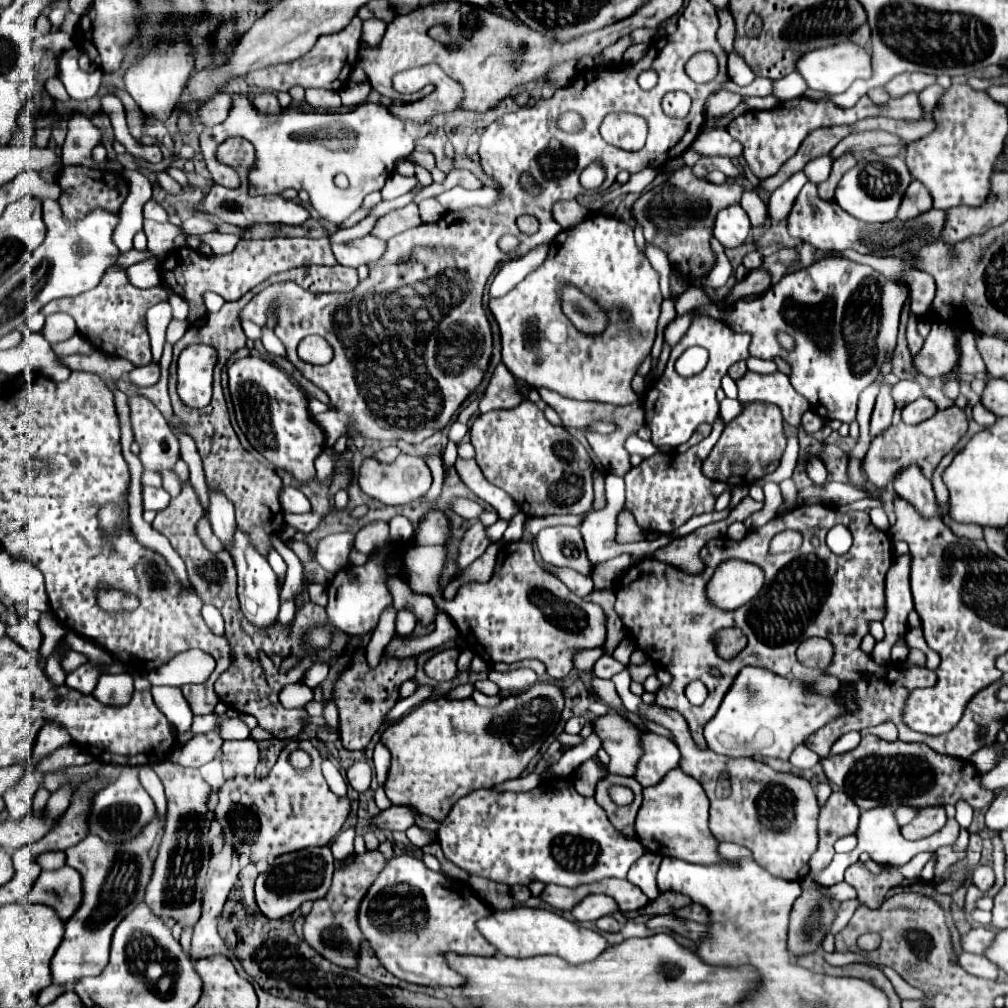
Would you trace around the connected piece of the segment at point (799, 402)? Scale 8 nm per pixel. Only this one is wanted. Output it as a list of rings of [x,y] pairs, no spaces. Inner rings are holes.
[[[748,371],[736,381],[736,385],[740,401],[774,403],[782,409],[784,421],[792,427],[798,427],[802,415],[810,409],[810,403],[796,393],[796,389],[790,385],[790,379],[780,371],[774,375],[758,375]]]

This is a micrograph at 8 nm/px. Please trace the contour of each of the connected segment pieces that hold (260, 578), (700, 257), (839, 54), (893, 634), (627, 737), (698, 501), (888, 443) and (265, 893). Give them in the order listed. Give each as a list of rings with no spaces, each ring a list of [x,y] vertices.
[[[238,527],[234,529],[232,541],[228,545],[224,545],[224,549],[232,555],[232,559],[236,563],[236,571],[238,571],[238,599],[240,599],[240,607],[242,607],[242,613],[246,615],[246,619],[252,621],[258,627],[266,627],[266,625],[274,623],[274,619],[278,617],[280,587],[278,587],[278,577],[272,571],[268,559],[254,549],[248,533],[238,529]]]
[[[690,167],[670,171],[668,181],[646,191],[636,201],[636,221],[644,227],[644,237],[648,243],[664,249],[668,259],[680,269],[684,279],[694,281],[708,275],[714,267],[714,253],[710,249],[710,235],[714,227],[716,213],[732,203],[734,197],[740,197],[742,189],[734,183],[714,185],[704,179],[694,177]]]
[[[844,41],[834,47],[810,51],[808,55],[804,55],[798,61],[798,71],[806,79],[810,89],[836,95],[836,93],[846,91],[856,79],[870,79],[872,77],[872,55],[870,55],[870,49],[860,47],[852,41]]]
[[[902,555],[892,561],[892,567],[886,575],[886,615],[882,619],[886,637],[880,643],[876,643],[872,651],[872,659],[878,665],[890,663],[892,647],[908,633],[908,613],[914,609],[908,577],[910,557]]]
[[[616,713],[594,717],[594,731],[602,739],[602,747],[610,757],[608,769],[618,775],[634,775],[636,765],[644,755],[642,733]]]
[[[718,419],[718,423],[714,423],[712,433],[706,439],[702,439],[698,445],[690,447],[686,453],[676,453],[676,451],[656,453],[644,459],[638,467],[632,467],[624,475],[624,481],[626,481],[624,509],[634,515],[642,531],[672,533],[682,523],[686,523],[692,515],[712,513],[716,499],[710,495],[712,481],[704,477],[702,461],[712,451],[722,429],[724,429],[724,423],[722,419]]]
[[[956,405],[938,411],[934,417],[930,417],[918,425],[906,425],[906,423],[890,425],[884,433],[880,433],[872,439],[870,449],[862,461],[862,469],[868,477],[868,481],[876,489],[884,489],[890,481],[894,481],[894,477],[898,475],[900,469],[910,467],[910,465],[918,465],[922,469],[924,477],[932,479],[932,473],[938,467],[940,459],[956,447],[956,443],[960,441],[960,437],[966,431],[968,431],[966,413]]]
[[[308,847],[302,851],[286,853],[274,861],[274,865],[256,879],[256,903],[268,919],[282,919],[292,915],[304,901],[322,899],[332,883],[334,857],[330,847]]]

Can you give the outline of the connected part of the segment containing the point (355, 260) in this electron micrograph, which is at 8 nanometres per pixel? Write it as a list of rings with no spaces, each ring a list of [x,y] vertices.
[[[364,235],[348,243],[330,243],[330,247],[340,265],[360,267],[378,261],[386,251],[386,241],[380,241],[374,235]]]

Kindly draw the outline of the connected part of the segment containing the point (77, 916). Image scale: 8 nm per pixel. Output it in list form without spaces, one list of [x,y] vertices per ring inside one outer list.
[[[154,819],[154,823],[150,823],[150,827],[146,827],[146,831],[142,831],[142,835],[138,835],[138,839],[132,839],[130,843],[108,845],[102,843],[102,839],[86,837],[64,851],[66,865],[74,867],[82,875],[84,903],[68,919],[64,939],[52,957],[50,969],[54,985],[62,987],[74,985],[84,977],[100,975],[104,971],[104,967],[108,965],[110,939],[116,925],[138,903],[142,903],[146,883],[150,881],[152,875],[152,859],[148,857],[148,851],[152,849],[156,835],[158,835],[158,819]]]

